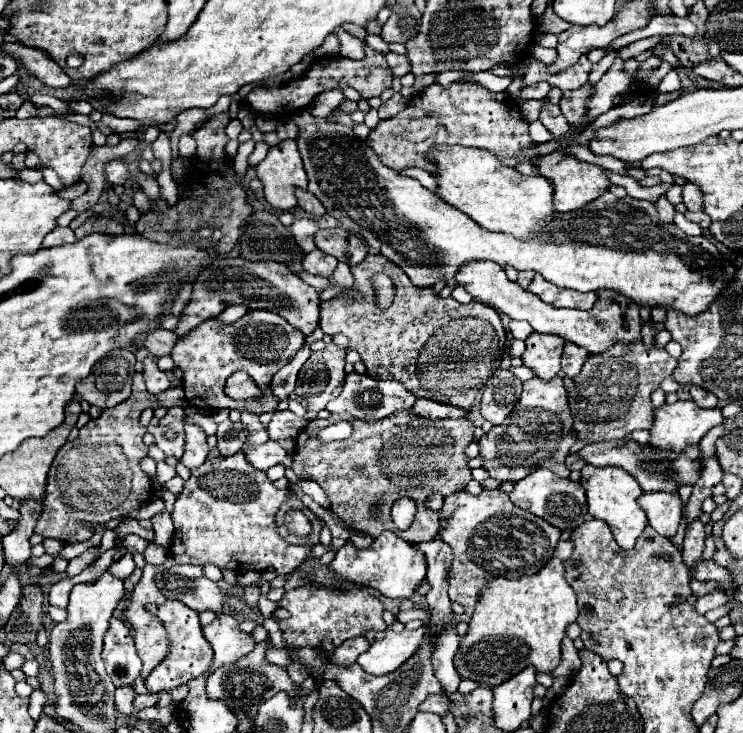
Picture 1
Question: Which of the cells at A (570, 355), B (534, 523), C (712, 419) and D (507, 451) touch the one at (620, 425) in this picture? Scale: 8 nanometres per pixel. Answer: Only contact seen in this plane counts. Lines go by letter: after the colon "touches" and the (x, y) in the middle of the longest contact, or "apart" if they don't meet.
A: touches (581, 366)
B: apart
C: touches (653, 417)
D: touches (571, 416)

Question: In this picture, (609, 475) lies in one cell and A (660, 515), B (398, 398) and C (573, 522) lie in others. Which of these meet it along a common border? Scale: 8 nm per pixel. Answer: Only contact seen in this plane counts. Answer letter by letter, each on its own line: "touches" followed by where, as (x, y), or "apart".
A: touches (642, 509)
B: apart
C: touches (585, 497)

